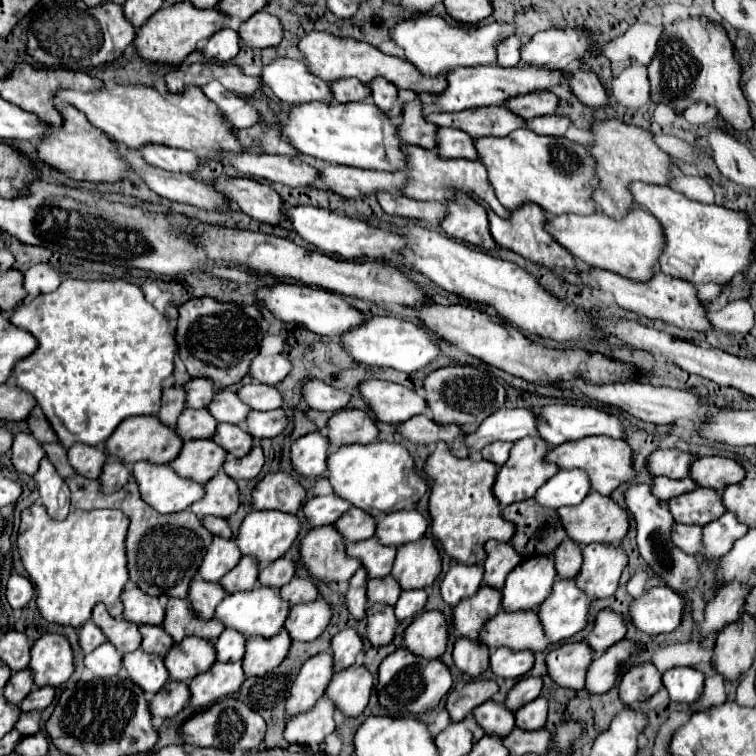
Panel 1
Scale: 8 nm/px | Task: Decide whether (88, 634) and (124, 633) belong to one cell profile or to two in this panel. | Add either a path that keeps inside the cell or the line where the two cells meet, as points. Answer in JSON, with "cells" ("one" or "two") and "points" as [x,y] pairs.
{"cells":"two","points":[[90,620],[98,628],[100,628],[100,630],[104,633],[104,636],[106,637],[107,641]]}

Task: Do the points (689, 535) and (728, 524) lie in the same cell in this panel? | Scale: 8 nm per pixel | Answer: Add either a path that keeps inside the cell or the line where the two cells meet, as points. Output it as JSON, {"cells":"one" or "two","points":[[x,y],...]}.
{"cells":"two","points":[[698,558],[701,557],[704,549],[702,540],[702,527]]}

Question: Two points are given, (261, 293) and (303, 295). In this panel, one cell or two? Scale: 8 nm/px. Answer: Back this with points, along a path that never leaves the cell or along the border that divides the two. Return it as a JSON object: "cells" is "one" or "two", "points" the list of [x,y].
{"cells":"one","points":[[284,298]]}

